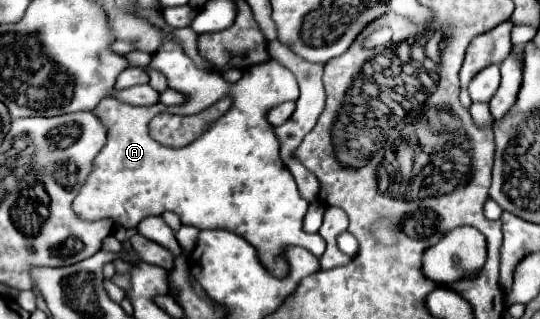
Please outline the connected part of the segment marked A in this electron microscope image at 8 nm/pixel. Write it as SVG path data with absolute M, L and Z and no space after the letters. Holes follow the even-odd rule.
M166 41L154 55L152 55L152 69L162 71L168 79L168 87L182 91L186 95L186 103L180 107L168 107L162 103L150 105L150 107L132 107L128 103L116 101L116 99L102 99L96 109L92 111L100 123L106 127L108 143L100 149L100 153L94 157L92 163L92 175L88 175L84 187L80 189L78 197L74 199L74 211L86 219L86 221L98 221L98 219L112 219L114 223L130 229L136 227L142 219L150 215L162 215L164 211L174 211L184 225L194 225L198 229L228 229L244 237L248 243L260 251L260 261L272 273L274 277L286 277L288 275L288 263L284 259L284 253L288 247L304 247L312 251L316 257L322 257L326 251L326 241L320 235L308 235L302 229L302 219L306 215L308 203L298 195L296 183L292 173L288 173L286 165L280 161L280 141L274 133L274 125L266 119L268 111L284 101L296 101L298 99L298 83L290 69L280 65L278 61L270 59L268 63L254 65L246 69L240 81L228 83L222 79L220 73L208 73L198 69L190 57L180 49L180 45ZM222 97L232 97L232 107L192 145L172 149L164 147L158 141L154 141L148 135L148 123L158 113L174 113L174 115L194 115L204 111L206 107L214 105Z

